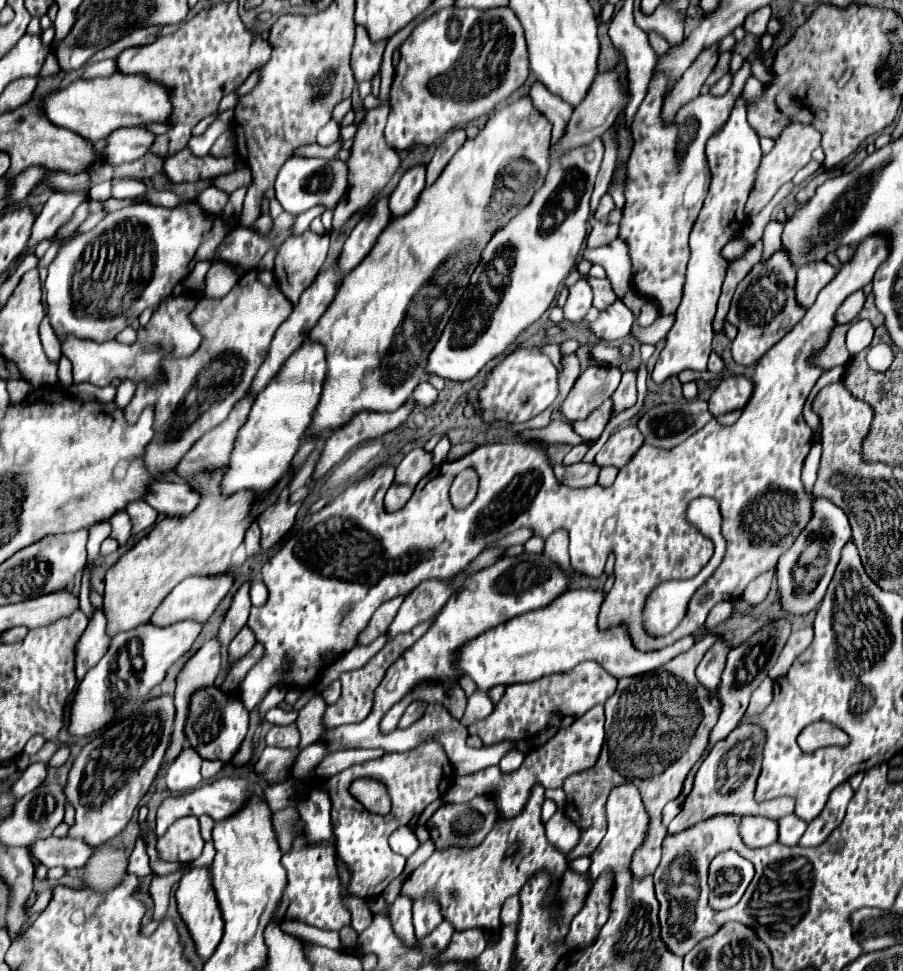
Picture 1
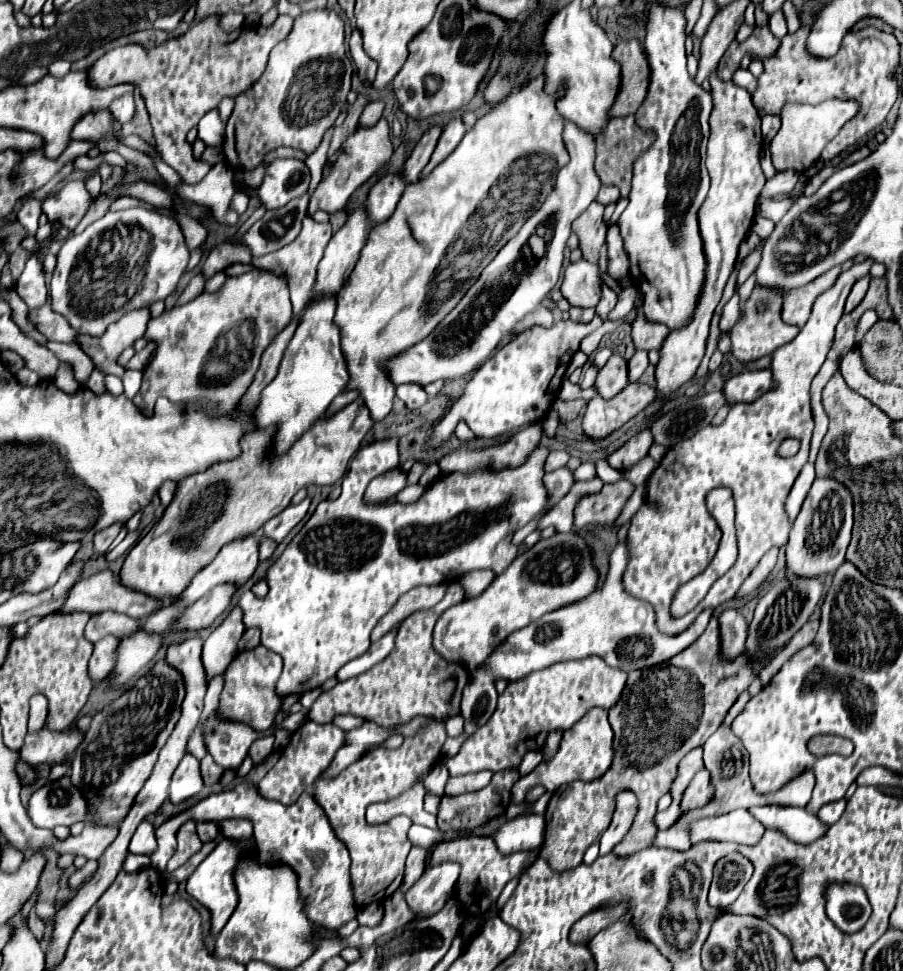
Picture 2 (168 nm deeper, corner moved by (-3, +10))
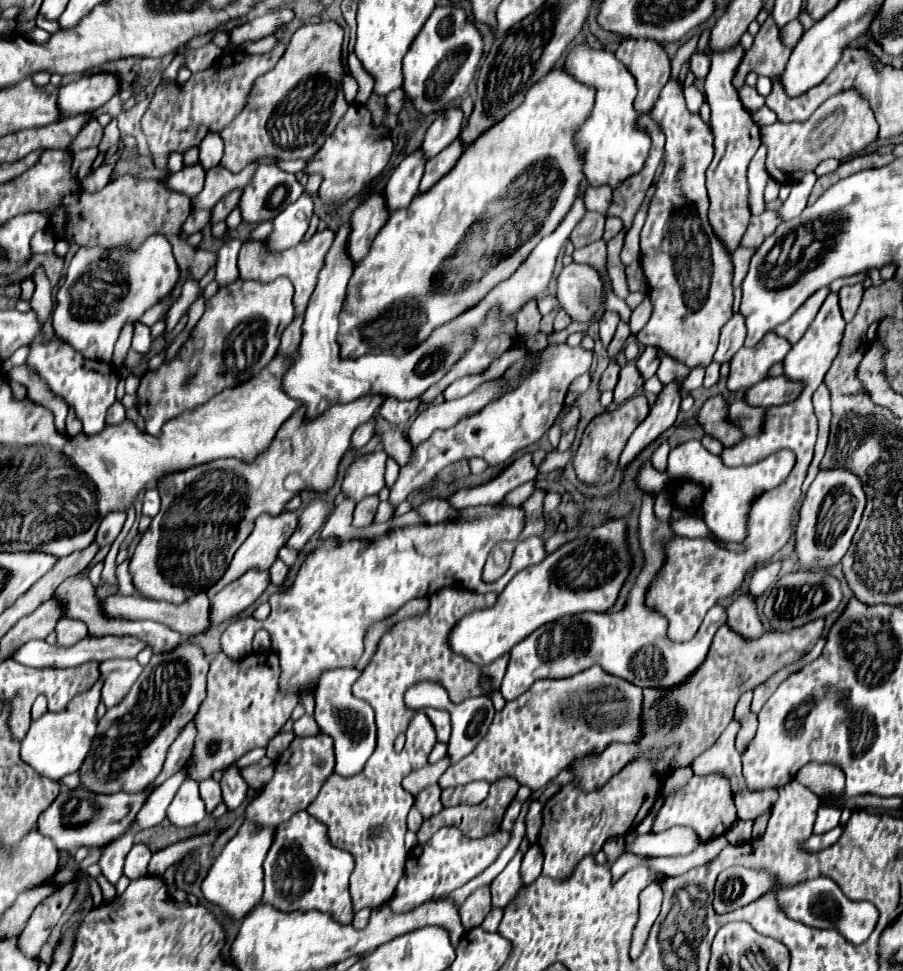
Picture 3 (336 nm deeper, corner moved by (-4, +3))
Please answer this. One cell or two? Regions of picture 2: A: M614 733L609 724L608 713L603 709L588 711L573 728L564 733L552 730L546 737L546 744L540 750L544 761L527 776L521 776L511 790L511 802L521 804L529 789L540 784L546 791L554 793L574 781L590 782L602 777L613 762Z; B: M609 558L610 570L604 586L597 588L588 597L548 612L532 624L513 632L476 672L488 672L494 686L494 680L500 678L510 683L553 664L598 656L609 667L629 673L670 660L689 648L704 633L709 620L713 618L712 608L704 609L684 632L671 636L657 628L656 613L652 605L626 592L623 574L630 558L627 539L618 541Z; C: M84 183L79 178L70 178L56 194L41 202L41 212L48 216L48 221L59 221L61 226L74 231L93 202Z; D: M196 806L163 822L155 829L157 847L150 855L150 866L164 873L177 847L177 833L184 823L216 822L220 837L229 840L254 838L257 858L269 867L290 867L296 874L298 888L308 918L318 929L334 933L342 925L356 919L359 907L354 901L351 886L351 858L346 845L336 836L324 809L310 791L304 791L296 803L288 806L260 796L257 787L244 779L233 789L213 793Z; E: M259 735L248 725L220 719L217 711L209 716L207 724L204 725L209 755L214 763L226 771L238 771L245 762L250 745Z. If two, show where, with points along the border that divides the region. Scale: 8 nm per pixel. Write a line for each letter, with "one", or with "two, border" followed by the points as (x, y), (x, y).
A: two, border (562, 732), (558, 748), (552, 759), (548, 762), (543, 761)
B: one
C: one
D: two, border (217, 823), (225, 818), (247, 817), (252, 823), (253, 837)
E: one

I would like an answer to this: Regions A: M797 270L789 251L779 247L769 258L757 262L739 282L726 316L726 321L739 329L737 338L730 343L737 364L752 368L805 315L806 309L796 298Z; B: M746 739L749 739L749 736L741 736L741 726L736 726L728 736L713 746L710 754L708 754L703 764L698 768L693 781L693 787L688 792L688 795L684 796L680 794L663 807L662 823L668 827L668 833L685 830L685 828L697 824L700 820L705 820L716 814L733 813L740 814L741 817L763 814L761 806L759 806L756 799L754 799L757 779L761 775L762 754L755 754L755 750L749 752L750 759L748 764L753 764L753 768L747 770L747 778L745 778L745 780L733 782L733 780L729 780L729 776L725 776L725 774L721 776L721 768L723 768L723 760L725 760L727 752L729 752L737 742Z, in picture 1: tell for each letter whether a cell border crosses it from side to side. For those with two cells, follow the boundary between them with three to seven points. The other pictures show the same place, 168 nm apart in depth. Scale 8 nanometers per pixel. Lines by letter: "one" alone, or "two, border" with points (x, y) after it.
A: one
B: two, border (686, 796), (680, 809), (668, 826)

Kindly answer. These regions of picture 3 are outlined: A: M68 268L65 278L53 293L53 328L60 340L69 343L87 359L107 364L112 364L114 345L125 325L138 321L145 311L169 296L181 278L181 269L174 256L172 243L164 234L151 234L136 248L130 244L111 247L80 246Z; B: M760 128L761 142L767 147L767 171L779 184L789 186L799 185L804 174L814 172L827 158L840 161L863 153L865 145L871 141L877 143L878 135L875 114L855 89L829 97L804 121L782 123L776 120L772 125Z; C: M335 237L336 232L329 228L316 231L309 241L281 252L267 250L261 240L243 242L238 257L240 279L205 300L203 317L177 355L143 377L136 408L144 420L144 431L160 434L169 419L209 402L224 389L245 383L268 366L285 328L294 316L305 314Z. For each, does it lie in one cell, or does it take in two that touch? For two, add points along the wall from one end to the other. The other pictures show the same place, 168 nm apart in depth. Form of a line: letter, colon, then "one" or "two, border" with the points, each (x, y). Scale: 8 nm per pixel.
A: one
B: one
C: two, border (240, 279), (269, 281), (279, 275), (284, 276), (293, 288), (291, 302), (295, 315)

